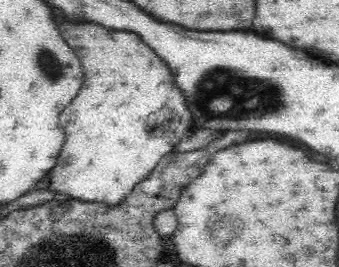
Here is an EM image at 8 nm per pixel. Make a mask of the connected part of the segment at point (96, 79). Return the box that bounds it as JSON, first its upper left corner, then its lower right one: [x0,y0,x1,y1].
[46,23,193,206]

